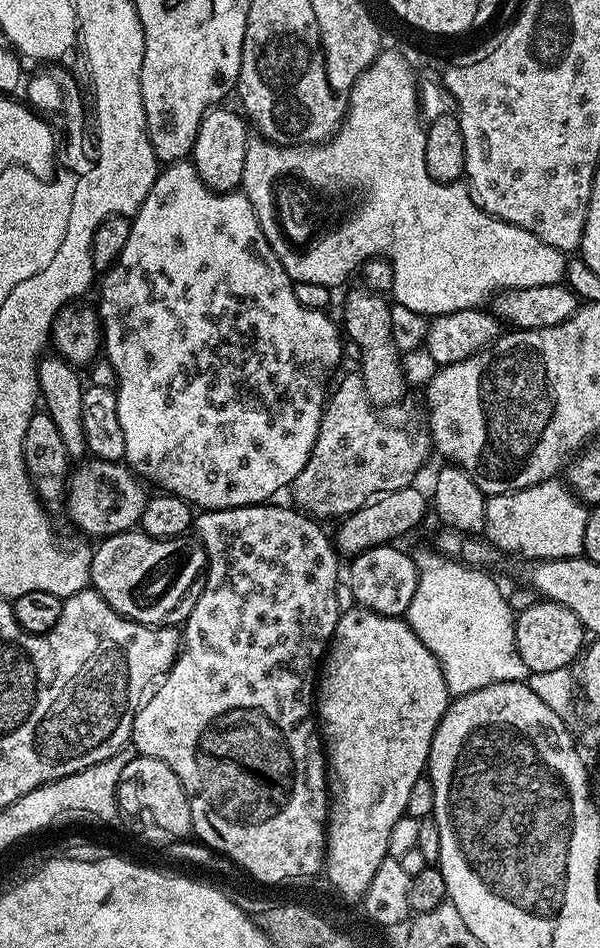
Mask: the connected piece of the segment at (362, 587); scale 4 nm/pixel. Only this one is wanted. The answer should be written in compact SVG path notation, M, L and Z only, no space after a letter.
M380 544L365 552L351 557L346 568L346 584L352 591L352 596L357 605L368 608L383 616L403 617L410 606L410 598L414 598L414 590L418 586L420 575L416 573L416 561L408 556L402 549L392 544Z

